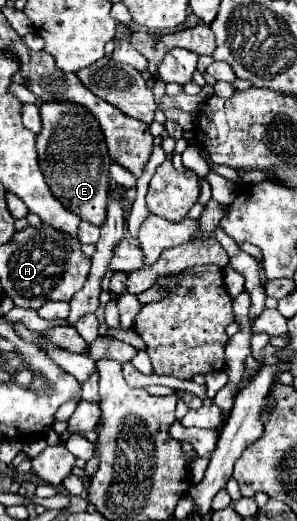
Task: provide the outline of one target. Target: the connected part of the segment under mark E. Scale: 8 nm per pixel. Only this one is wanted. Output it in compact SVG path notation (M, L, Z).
M43 103L41 119L43 131L37 135L37 151L47 185L69 211L93 225L101 225L107 213L107 179L111 159L99 121L85 107L77 107L73 103Z

